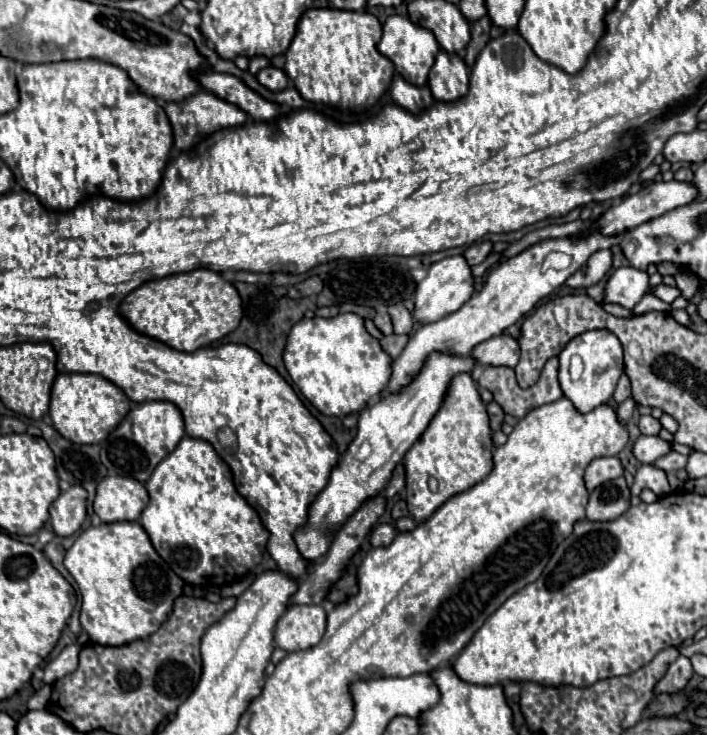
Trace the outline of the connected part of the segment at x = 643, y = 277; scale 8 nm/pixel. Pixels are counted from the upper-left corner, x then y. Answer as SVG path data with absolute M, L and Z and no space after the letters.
M632 266L618 268L606 282L604 302L620 304L624 308L634 308L642 296L648 292L648 274Z

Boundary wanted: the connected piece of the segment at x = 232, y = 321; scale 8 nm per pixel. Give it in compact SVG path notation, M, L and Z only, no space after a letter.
M200 268L142 284L122 300L120 314L138 332L156 338L174 350L194 352L238 328L242 300L232 282L226 282L218 272Z

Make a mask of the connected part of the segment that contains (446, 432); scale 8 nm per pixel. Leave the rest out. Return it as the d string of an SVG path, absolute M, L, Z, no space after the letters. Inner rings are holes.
M458 374L448 388L442 408L436 412L418 444L414 444L404 456L406 490L412 496L410 500L406 498L406 504L412 518L420 524L422 520L430 518L430 514L450 496L478 484L494 466L492 450L492 430L478 388L470 374ZM430 478L436 480L436 490L430 490Z

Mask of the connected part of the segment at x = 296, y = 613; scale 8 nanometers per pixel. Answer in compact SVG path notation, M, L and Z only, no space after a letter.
M290 606L274 628L274 642L286 652L306 650L320 642L326 630L322 606Z

